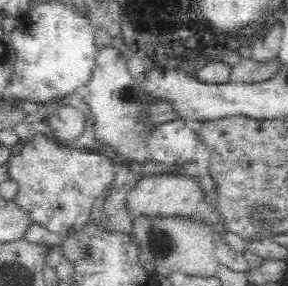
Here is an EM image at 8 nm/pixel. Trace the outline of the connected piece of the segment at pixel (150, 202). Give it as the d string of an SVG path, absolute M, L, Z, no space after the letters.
M166 173L163 175L148 175L136 179L132 188L126 194L124 213L132 222L142 217L192 217L195 211L203 206L203 193L199 179L186 175Z

